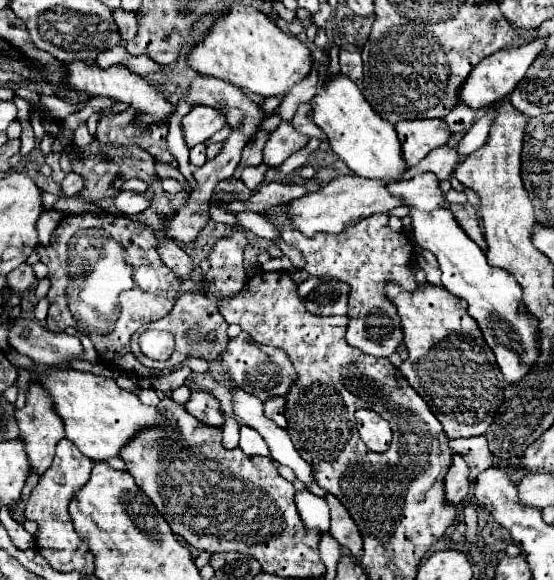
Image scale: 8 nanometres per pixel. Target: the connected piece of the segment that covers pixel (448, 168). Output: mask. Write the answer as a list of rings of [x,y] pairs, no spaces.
[[[442,145],[430,151],[416,167],[408,169],[406,179],[412,179],[414,175],[420,175],[420,173],[434,173],[438,181],[446,181],[446,179],[452,179],[452,173],[456,171],[458,163],[460,163],[458,149],[452,145]]]

